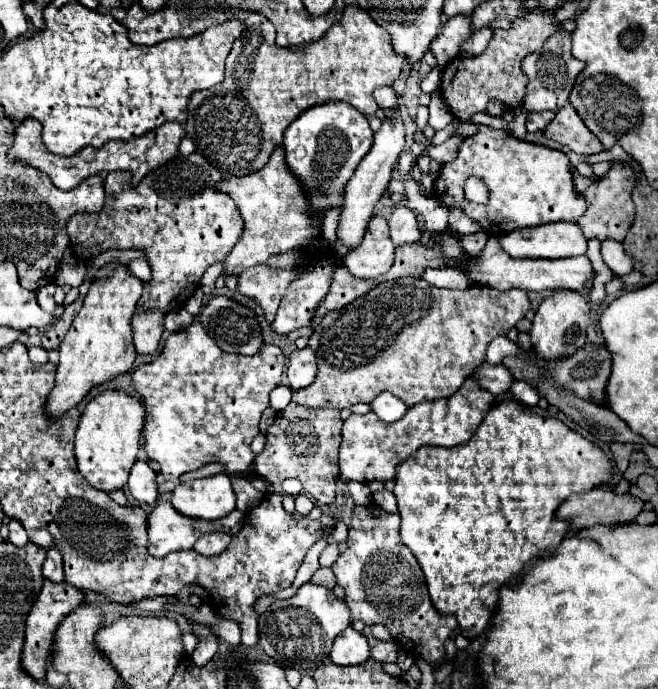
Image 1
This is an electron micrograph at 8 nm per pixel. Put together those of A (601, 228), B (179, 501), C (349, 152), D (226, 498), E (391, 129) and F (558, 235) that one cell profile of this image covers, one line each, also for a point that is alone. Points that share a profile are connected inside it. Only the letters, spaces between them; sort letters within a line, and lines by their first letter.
A
B D
C
E
F

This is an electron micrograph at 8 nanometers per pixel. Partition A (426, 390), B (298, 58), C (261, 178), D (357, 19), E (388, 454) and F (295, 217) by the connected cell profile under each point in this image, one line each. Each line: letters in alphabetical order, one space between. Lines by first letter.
A
B D
C F
E

